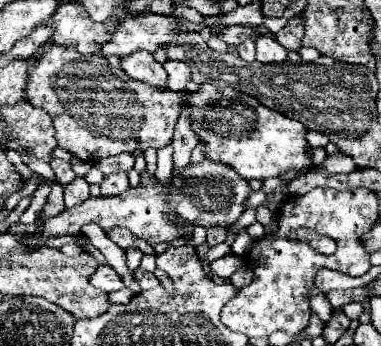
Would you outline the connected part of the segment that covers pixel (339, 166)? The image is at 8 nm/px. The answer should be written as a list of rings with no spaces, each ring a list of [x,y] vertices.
[[[340,152],[336,154],[328,154],[328,158],[322,162],[322,166],[318,166],[318,170],[326,170],[332,174],[348,174],[356,168],[354,160],[348,156],[342,156]]]

